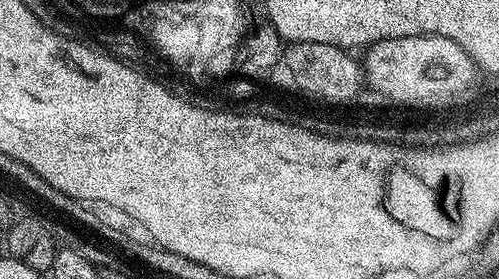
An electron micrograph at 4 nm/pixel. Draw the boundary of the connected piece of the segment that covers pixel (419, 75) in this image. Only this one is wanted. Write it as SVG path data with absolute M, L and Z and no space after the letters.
M409 35L385 39L365 48L364 73L367 82L374 85L373 90L385 96L394 95L394 99L406 99L406 103L442 103L442 99L450 99L454 91L462 91L473 78L472 71L476 62L455 39L448 35Z

